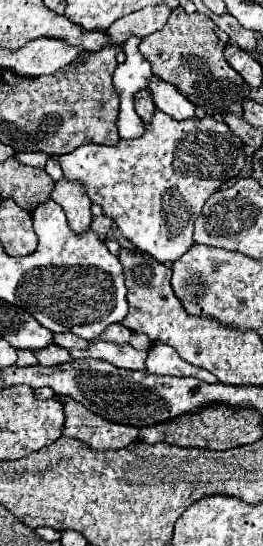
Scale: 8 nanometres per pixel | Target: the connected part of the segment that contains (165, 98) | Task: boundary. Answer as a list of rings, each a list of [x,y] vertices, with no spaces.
[[[153,76],[151,82],[149,82],[149,90],[151,90],[151,96],[155,100],[155,106],[161,112],[169,114],[171,118],[175,118],[175,120],[189,120],[189,118],[199,116],[197,108],[185,96],[181,96],[169,82],[157,80]]]

